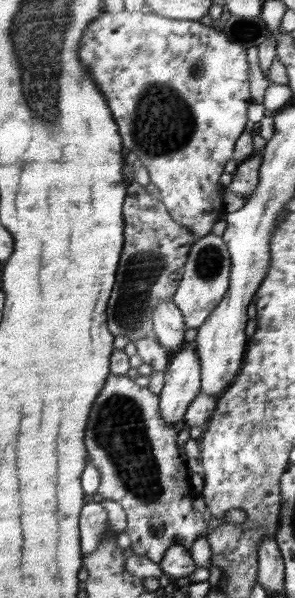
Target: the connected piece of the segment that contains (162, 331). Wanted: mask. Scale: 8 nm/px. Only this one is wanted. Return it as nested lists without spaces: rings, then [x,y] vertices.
[[[173,300],[159,301],[159,305],[155,306],[153,327],[156,340],[171,355],[184,346],[185,320]]]

